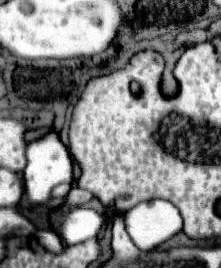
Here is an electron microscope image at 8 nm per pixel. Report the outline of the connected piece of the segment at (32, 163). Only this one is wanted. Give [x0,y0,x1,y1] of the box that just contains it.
[24,130,74,204]

